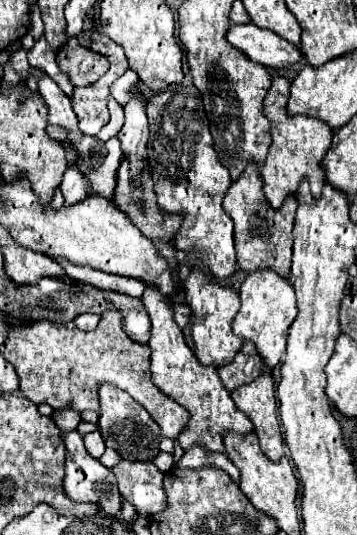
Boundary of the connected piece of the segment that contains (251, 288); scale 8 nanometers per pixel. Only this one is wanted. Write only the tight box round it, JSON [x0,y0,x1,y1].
[233,268,297,366]

